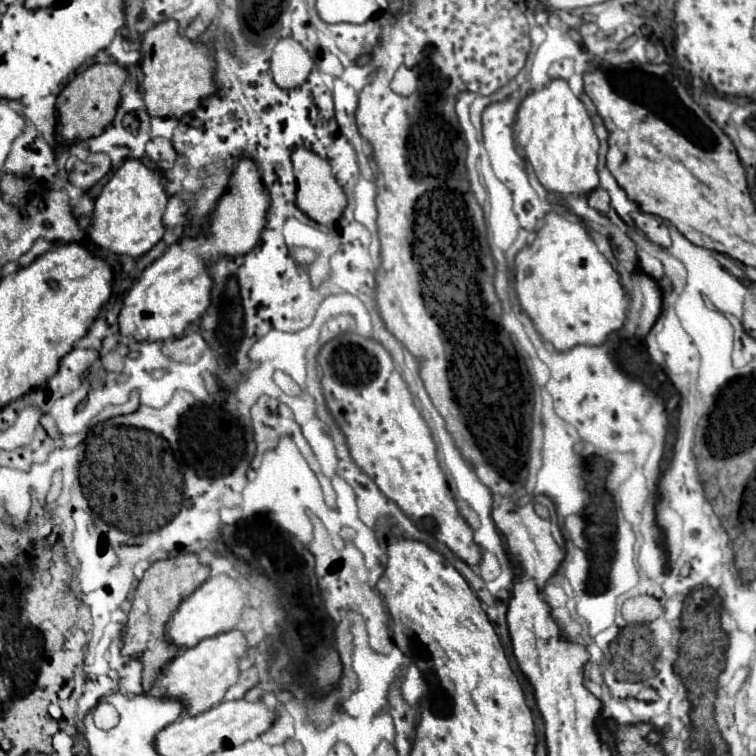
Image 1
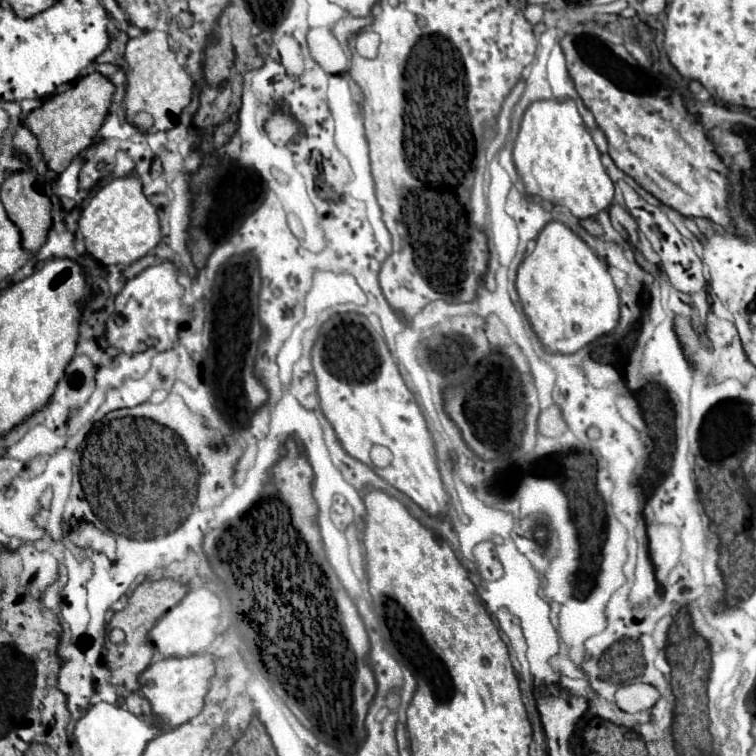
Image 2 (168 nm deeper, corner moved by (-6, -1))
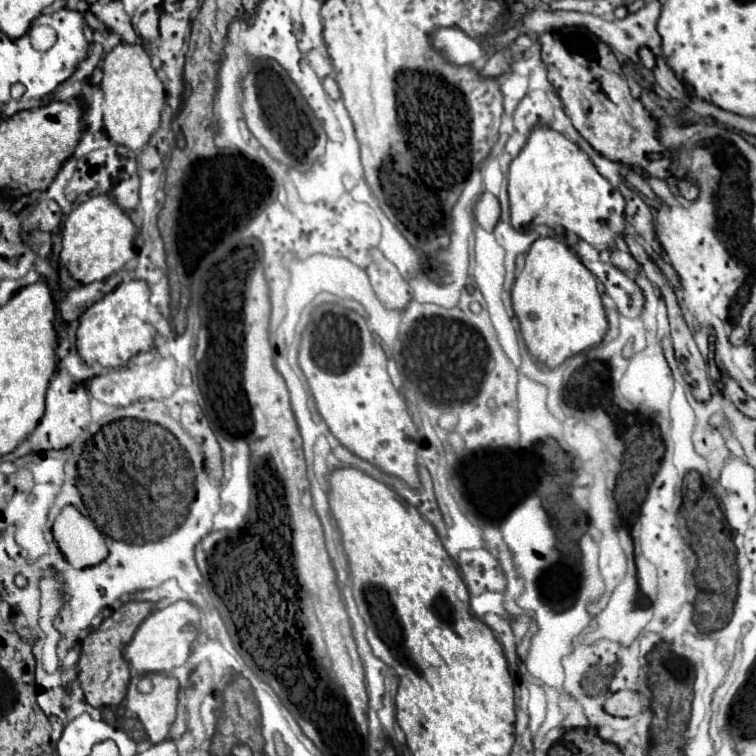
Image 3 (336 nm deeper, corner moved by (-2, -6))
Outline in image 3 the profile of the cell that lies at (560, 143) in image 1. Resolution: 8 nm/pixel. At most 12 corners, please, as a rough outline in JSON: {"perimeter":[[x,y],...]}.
{"perimeter":[[535,124],[509,166],[511,224],[599,250],[623,196],[577,144]]}

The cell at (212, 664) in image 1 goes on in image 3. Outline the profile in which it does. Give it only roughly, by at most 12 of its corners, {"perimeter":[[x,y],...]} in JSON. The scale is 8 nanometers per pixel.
{"perimeter":[[153,672],[153,690],[139,694],[137,678],[127,708],[149,740],[167,738],[177,718],[179,680]]}

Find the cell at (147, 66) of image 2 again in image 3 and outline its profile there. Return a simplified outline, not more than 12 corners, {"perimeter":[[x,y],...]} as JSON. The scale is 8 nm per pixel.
{"perimeter":[[143,44],[105,54],[103,130],[139,152],[165,84]]}

